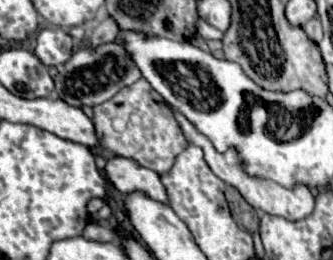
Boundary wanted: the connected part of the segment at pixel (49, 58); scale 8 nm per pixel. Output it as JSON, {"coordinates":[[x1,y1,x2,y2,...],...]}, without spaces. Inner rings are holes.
{"coordinates":[[45,28,37,36,35,54,45,66,59,66,71,58,73,38,63,28]]}

